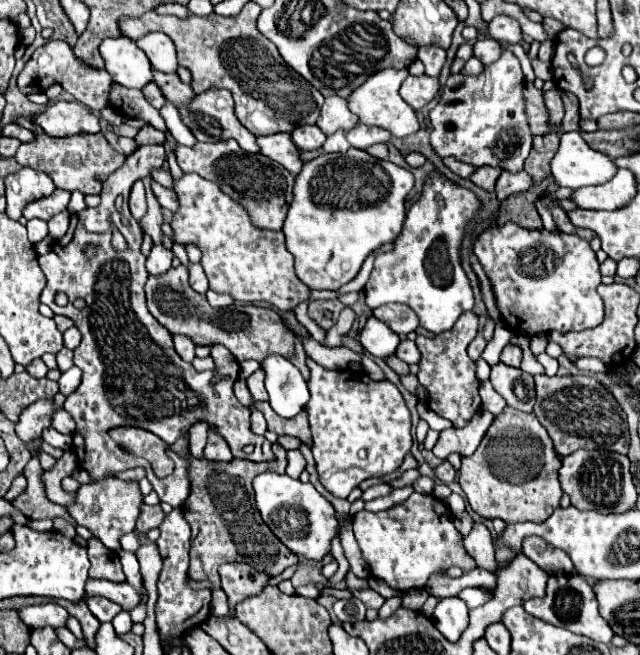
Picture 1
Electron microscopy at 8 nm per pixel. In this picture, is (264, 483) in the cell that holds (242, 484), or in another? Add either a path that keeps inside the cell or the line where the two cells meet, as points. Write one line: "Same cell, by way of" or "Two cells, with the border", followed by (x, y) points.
Two cells, with the border (285, 474), (279, 475), (276, 472), (260, 473), (252, 481), (256, 507), (260, 511), (264, 523), (268, 525), (270, 531), (277, 537)

